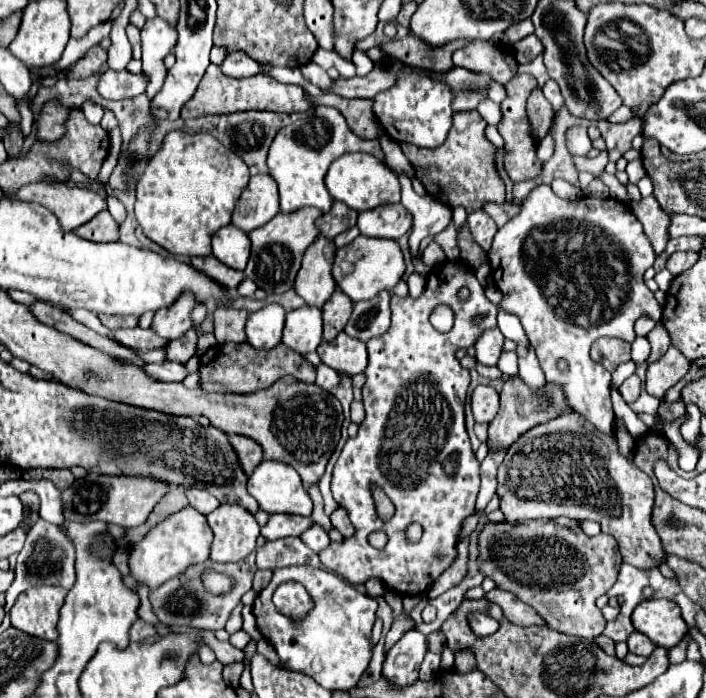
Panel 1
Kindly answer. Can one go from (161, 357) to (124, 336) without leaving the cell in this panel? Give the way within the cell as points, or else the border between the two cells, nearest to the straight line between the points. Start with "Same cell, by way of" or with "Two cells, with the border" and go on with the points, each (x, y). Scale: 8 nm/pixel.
Two cells, with the border (130, 348), (134, 348), (135, 350), (142, 350), (143, 352), (145, 352), (146, 350), (155, 350), (156, 348), (166, 348)

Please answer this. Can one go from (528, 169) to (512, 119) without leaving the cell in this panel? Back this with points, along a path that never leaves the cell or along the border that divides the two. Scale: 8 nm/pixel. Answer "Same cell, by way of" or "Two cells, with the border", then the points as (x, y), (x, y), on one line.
Same cell, by way of (515, 144)

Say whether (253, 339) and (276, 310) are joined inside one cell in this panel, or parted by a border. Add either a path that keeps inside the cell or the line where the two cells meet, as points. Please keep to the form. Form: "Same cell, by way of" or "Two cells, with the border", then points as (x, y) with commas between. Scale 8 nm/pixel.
Same cell, by way of (261, 334)

